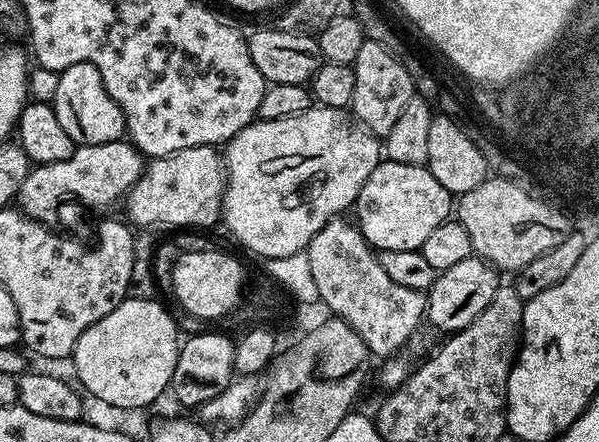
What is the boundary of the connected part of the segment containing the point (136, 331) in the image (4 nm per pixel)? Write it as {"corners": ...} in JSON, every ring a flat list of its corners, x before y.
{"corners":[[125,299,112,312,105,314,101,322,93,322,93,326,89,326,89,330,77,338,73,353,74,379,88,397,96,396,101,403,111,408,147,408,162,392,166,393,170,389,173,370,177,367,181,335,174,318,159,303,158,299]]}

